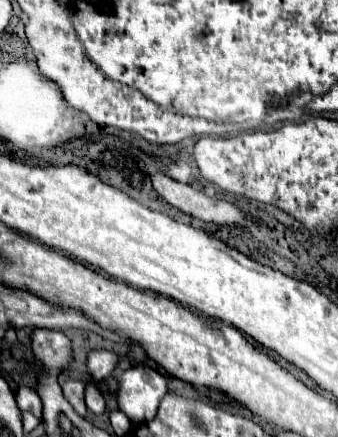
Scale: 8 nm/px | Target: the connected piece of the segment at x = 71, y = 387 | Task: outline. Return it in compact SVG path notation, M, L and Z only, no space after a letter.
M70 379L62 386L62 391L68 403L74 407L74 411L80 417L86 417L88 409L86 409L86 403L84 403L84 383L80 379Z

